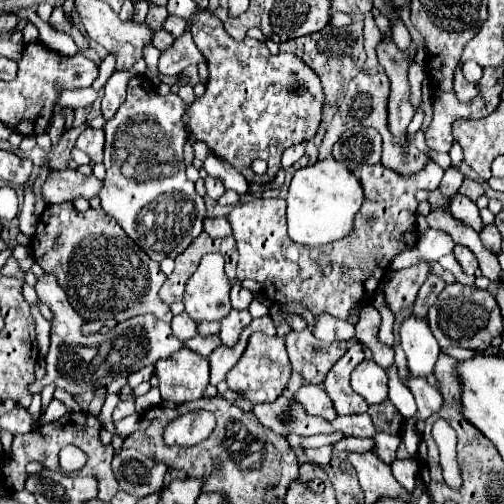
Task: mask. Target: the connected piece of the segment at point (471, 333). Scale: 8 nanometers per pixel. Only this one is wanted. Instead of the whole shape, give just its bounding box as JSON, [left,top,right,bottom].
[427,282,501,350]

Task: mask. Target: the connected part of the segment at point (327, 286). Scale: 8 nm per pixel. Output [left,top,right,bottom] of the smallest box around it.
[227,162,443,320]

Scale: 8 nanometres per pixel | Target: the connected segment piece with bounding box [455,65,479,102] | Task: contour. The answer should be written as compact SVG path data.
M457 65L455 69L455 94L457 94L457 98L463 100L463 102L473 100L475 96L479 96L479 88L477 88L477 84L467 82L467 80L463 78L460 65Z

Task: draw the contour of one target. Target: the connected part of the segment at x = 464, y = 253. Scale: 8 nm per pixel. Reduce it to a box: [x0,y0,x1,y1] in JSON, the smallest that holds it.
[453,246,477,274]

